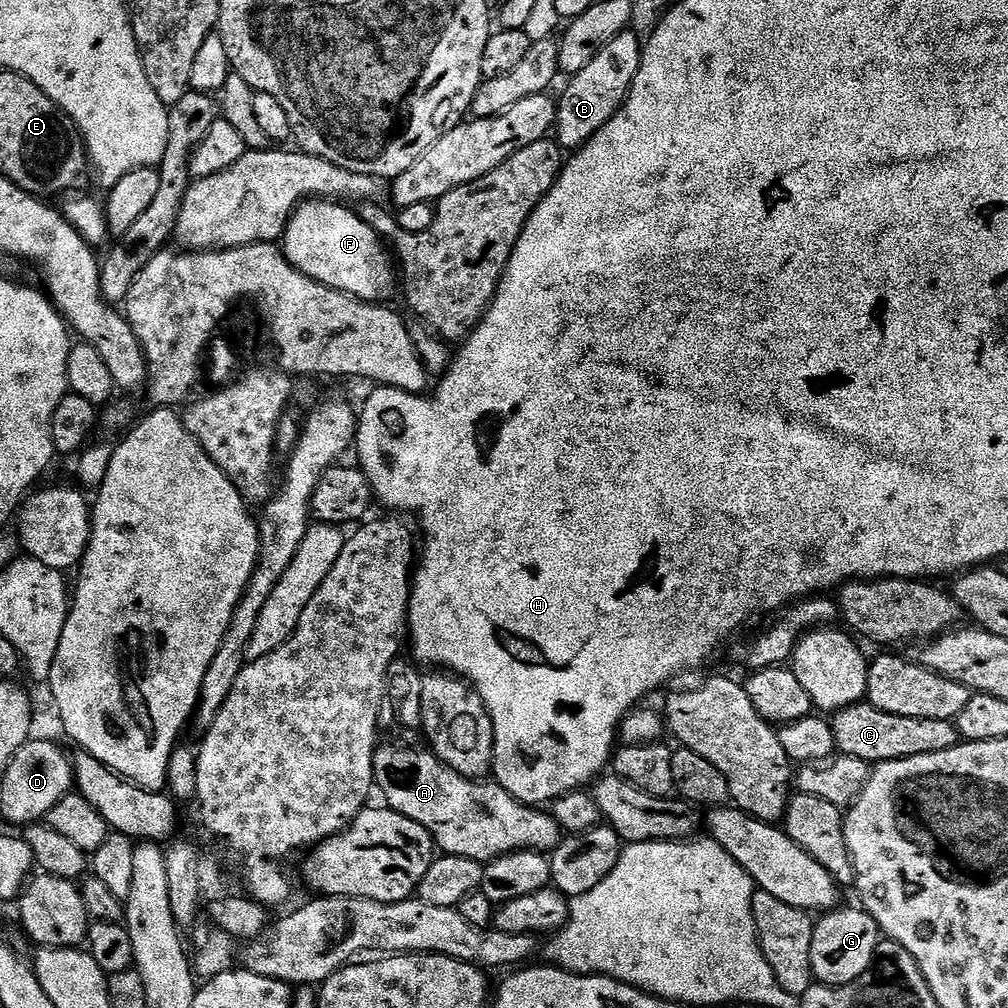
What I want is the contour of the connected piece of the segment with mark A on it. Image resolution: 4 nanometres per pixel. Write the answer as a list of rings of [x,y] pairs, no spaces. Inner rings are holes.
[[[381,743],[372,755],[372,779],[378,792],[384,795],[383,803],[392,811],[421,824],[432,835],[435,847],[441,853],[487,862],[511,852],[548,854],[560,845],[560,827],[547,811],[521,804],[495,782],[467,780],[453,768],[445,766],[431,748],[420,744]]]

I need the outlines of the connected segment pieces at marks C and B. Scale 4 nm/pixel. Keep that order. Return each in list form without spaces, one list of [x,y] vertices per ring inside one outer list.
[[[867,702],[843,708],[831,717],[830,725],[837,749],[845,756],[862,758],[869,766],[885,764],[888,760],[934,754],[961,743],[960,733],[953,721],[902,718],[898,714],[886,714]]]
[[[629,30],[618,34],[614,42],[606,42],[598,54],[594,54],[594,62],[586,66],[577,76],[571,77],[567,81],[564,93],[558,96],[558,107],[556,110],[556,127],[554,129],[554,139],[561,149],[579,150],[582,145],[614,114],[624,105],[624,100],[628,97],[628,92],[632,88],[634,78],[640,69],[640,58],[642,55],[642,40]]]

